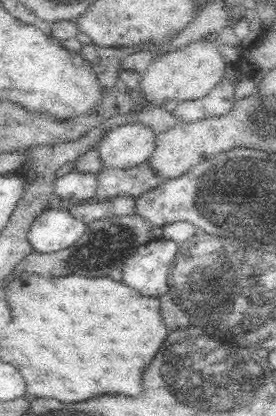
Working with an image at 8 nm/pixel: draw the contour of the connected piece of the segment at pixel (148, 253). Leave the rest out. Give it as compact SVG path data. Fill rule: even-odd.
M162 238L138 246L137 251L121 264L120 281L144 296L166 296L167 276L177 250L173 240Z

